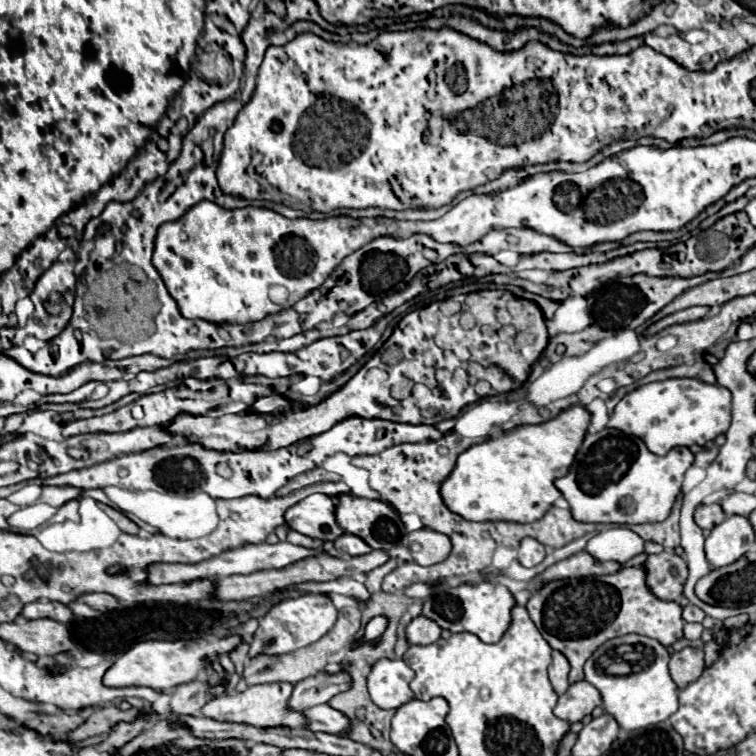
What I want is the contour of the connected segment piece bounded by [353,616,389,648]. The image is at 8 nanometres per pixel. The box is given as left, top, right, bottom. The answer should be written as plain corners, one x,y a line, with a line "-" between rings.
375,616
375,618
371,618
371,620
365,624
365,628
363,628
363,638
361,638
361,642
353,642
353,648
357,648
359,644
371,642
371,640
375,640
377,636
381,636
381,634
387,630
387,624
389,624
387,616

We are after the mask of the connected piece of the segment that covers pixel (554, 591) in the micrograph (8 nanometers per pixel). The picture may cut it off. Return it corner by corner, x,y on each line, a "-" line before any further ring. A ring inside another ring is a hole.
621,568
609,576
547,582
541,590
531,594
527,610
549,646
569,660
571,684
583,680
583,664
603,642
633,632
671,646
683,636
685,624
677,602
663,602
651,594
645,586
643,568

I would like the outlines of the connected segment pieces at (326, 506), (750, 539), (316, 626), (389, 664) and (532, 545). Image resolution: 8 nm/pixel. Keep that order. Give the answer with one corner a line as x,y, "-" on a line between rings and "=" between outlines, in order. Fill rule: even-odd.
311,494
283,514
289,528
319,540
337,540
343,530
335,522
335,502
325,494
=
743,516
725,518
705,540
705,556
713,568
733,564
751,548
755,548
755,536
749,520
=
303,594
299,598
283,600
275,604
261,620
259,620
259,630
253,636
251,648
249,648
249,658
257,658
261,654
267,656
283,656
289,652
295,652
299,648
305,648
313,642
317,642
321,636
325,636
331,626
335,624
335,606
325,594
=
381,658
367,674
367,688
371,700
385,710
397,710
413,698
409,682
415,672
403,660
=
531,538
519,542
519,548
517,548
519,564
531,568
531,566
537,566
543,558
545,558
545,546
543,544
539,544
537,540
531,540

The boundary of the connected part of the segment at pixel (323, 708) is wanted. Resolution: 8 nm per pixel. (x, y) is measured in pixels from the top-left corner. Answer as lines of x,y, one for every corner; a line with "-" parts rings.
327,704
307,708
307,710
303,710
303,716
307,720
307,728
311,728
313,732
339,734
349,726
349,720
341,712
333,710

